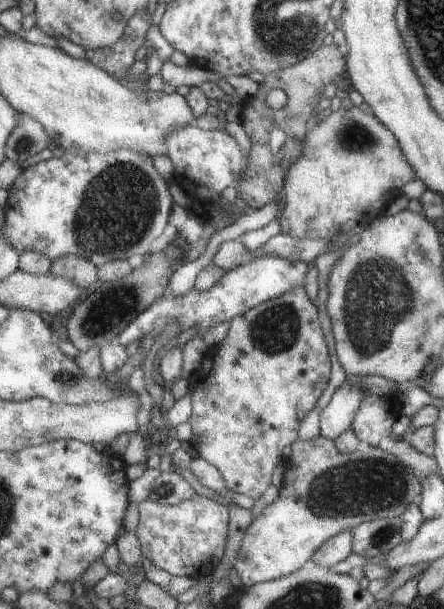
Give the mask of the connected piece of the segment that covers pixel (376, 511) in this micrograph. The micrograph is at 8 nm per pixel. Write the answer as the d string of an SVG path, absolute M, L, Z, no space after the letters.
M315 437L307 443L295 441L285 453L285 473L279 485L279 497L263 507L259 515L247 525L247 529L243 531L243 541L235 553L233 569L237 571L243 589L249 589L257 583L281 579L301 569L321 547L321 543L325 543L333 535L339 535L341 531L353 531L361 523L373 519L399 517L407 505L417 503L421 493L421 479L395 461L397 459L393 455L387 455L379 447L367 447L361 453L353 451L349 455L343 455L335 449L335 443L325 437Z

